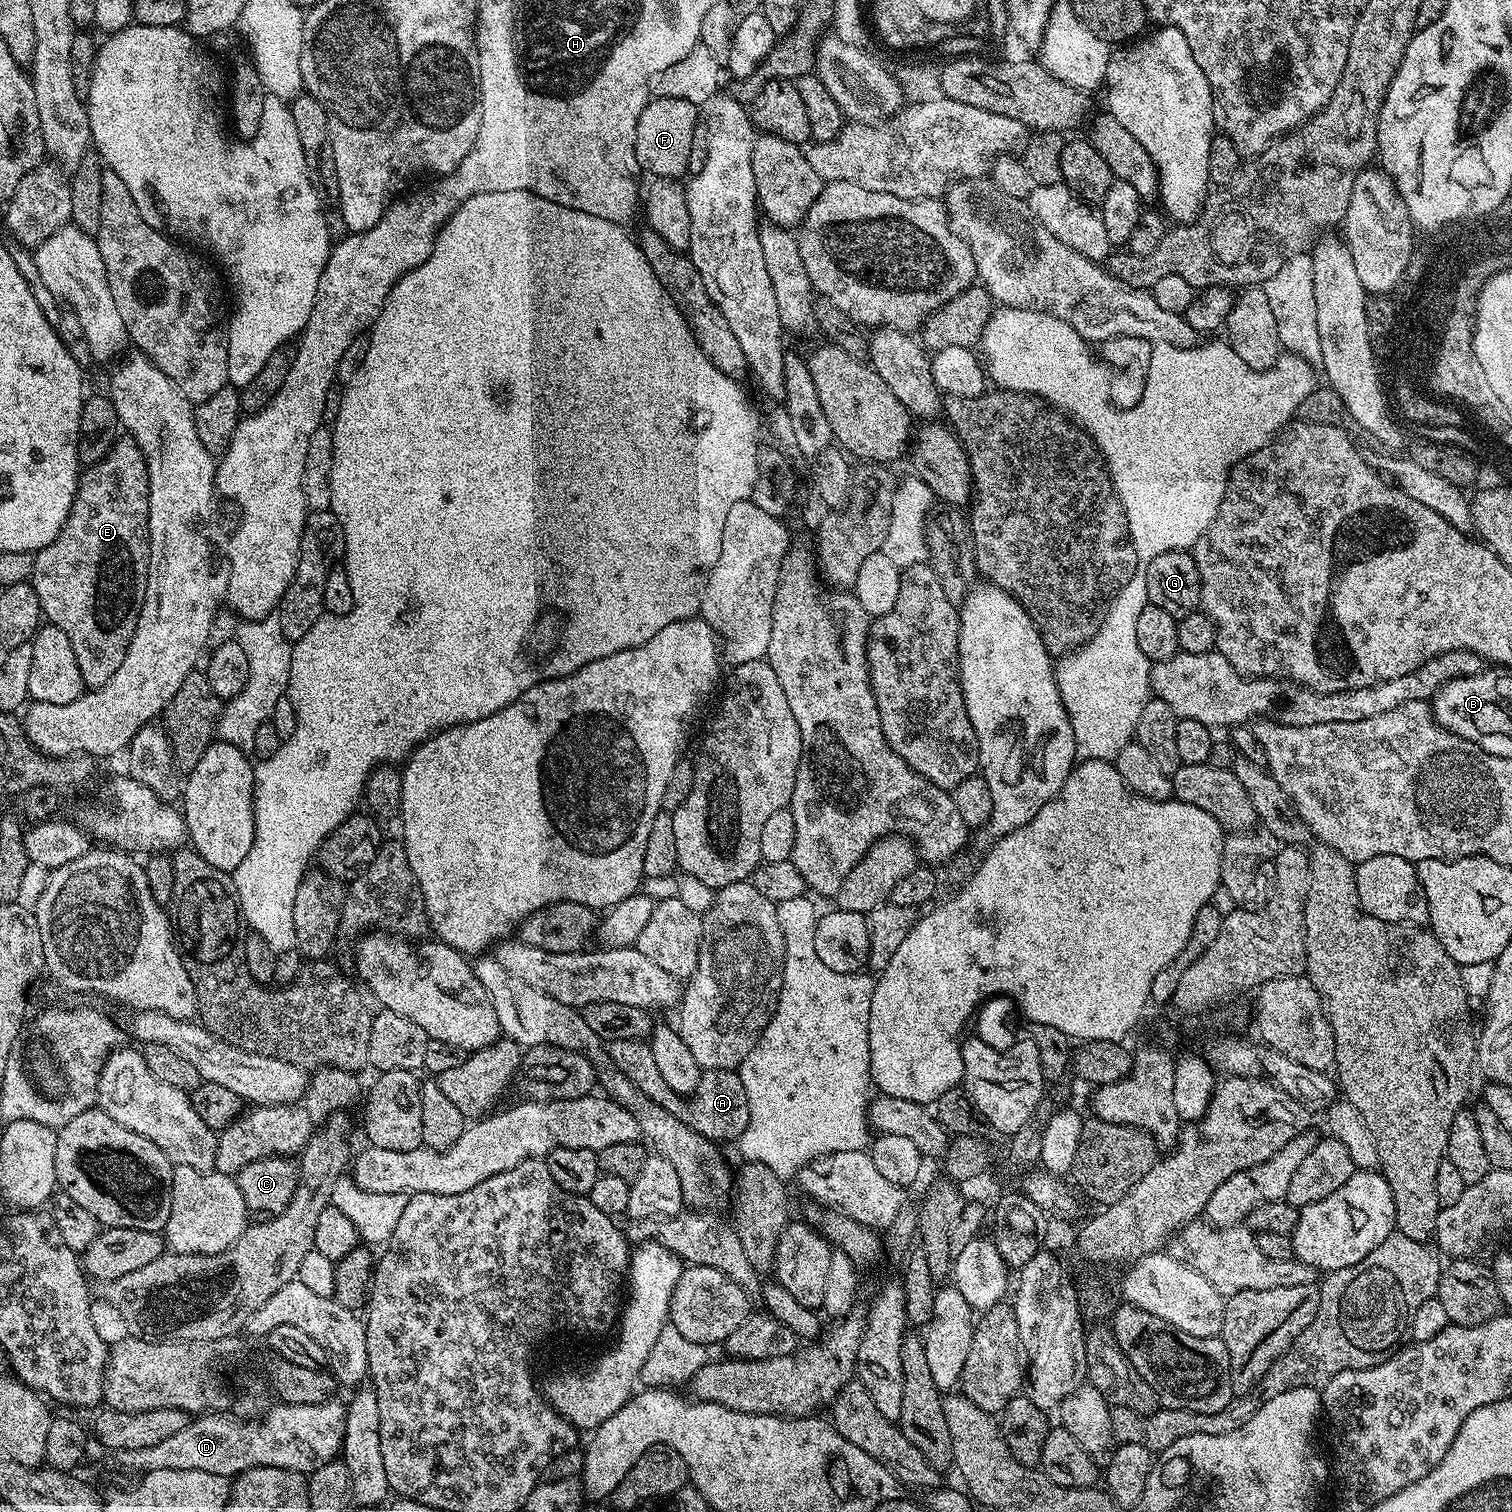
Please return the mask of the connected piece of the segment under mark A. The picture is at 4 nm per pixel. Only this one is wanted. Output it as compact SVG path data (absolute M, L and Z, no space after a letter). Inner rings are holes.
M614 1040L607 1045L606 1056L610 1059L611 1067L630 1077L636 1087L648 1099L662 1106L671 1116L677 1116L683 1124L689 1124L695 1132L701 1132L708 1140L739 1141L740 1135L746 1130L750 1122L750 1106L746 1098L746 1086L742 1086L742 1078L736 1070L707 1070L701 1075L698 1090L691 1098L677 1096L666 1086L665 1079L654 1063L651 1043L643 1040Z

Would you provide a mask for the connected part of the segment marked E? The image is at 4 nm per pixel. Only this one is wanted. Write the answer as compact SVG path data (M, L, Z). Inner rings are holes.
M131 438L117 439L116 443L97 464L89 464L80 473L80 485L76 487L76 497L70 506L70 514L54 542L42 551L35 553L34 574L30 581L34 594L38 594L38 602L43 619L47 623L58 626L58 630L70 638L70 646L74 646L74 658L78 658L78 670L82 673L85 689L91 690L98 686L106 686L114 670L122 666L122 658L130 650L130 638L134 638L134 630L138 626L138 614L142 610L142 602L146 594L146 578L148 577L148 467L144 455L135 440Z

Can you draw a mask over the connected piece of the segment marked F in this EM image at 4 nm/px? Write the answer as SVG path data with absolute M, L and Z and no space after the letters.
M678 98L649 99L636 127L636 160L649 177L680 178L688 172L690 145L694 143L694 126L698 122L696 112L697 105Z

